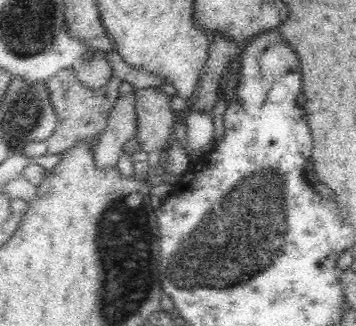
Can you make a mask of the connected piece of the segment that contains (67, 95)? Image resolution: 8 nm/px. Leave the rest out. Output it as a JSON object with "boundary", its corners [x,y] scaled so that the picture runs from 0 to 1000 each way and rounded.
{"boundary":[[[208,209],[160,221],[149,236],[126,248],[138,307],[143,307],[143,322],[163,359],[154,402],[121,433],[73,439],[59,469],[70,482],[115,482],[115,475],[177,469],[199,448],[250,429],[258,417],[281,408],[298,393],[306,350],[331,307],[329,276],[340,252],[340,245],[317,239],[298,255],[295,270],[267,276],[230,261]]]}

